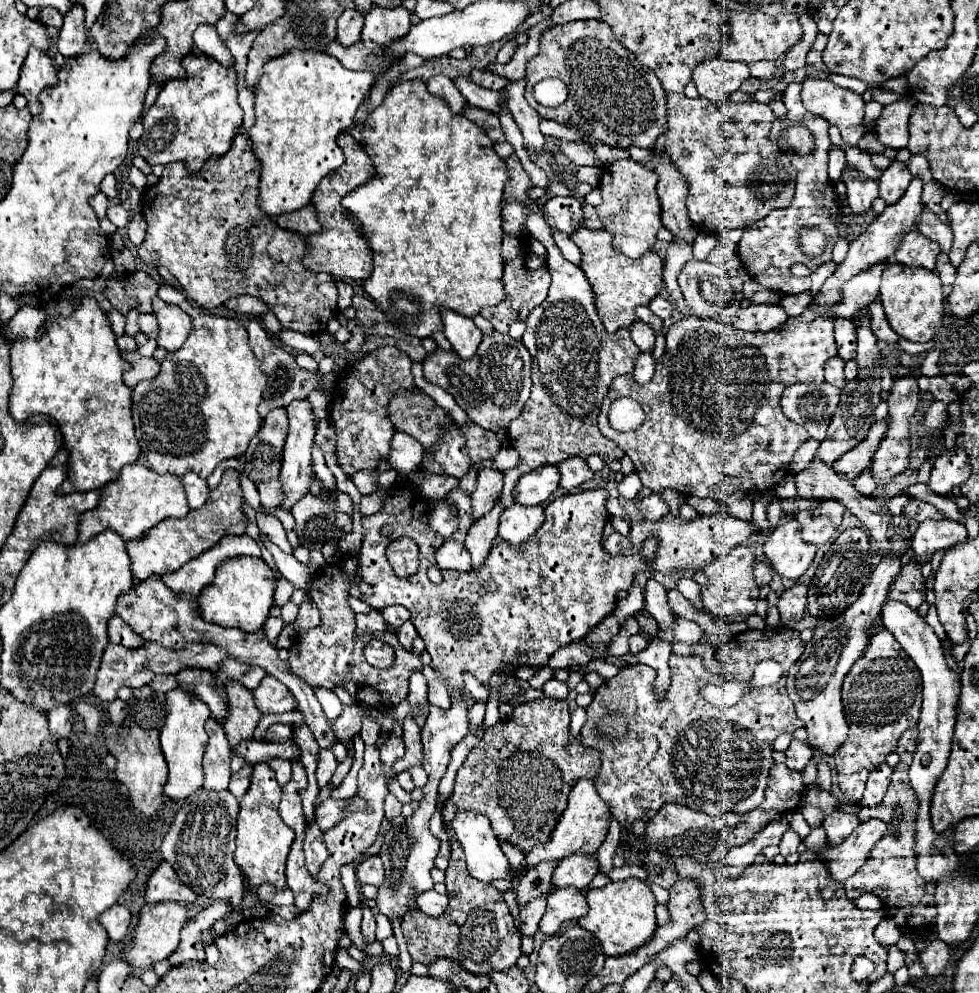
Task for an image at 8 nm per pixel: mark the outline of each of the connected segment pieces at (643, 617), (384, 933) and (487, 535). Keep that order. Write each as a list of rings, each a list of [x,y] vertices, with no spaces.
[[[646,610],[636,612],[636,620],[638,620],[638,624],[644,628],[644,632],[648,632],[652,638],[656,638],[656,634],[658,634],[658,624],[656,624],[656,620],[654,620]]]
[[[376,914],[376,938],[384,940],[388,936],[392,936],[390,920],[386,920],[386,916],[382,916],[382,914]]]
[[[496,504],[494,510],[490,510],[486,516],[480,516],[478,520],[472,522],[472,528],[466,534],[464,546],[472,556],[472,570],[480,568],[490,552],[490,546],[494,538],[498,536],[498,520],[500,520],[502,508]]]

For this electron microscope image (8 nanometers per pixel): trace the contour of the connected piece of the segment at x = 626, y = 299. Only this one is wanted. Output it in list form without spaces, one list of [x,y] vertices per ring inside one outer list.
[[[580,228],[572,236],[574,244],[582,250],[582,264],[586,278],[590,280],[596,294],[596,308],[608,332],[616,332],[620,328],[630,328],[636,322],[636,306],[648,306],[652,298],[656,298],[664,288],[664,262],[656,252],[646,252],[640,258],[628,258],[626,254],[614,248],[614,238],[604,230],[588,230]]]

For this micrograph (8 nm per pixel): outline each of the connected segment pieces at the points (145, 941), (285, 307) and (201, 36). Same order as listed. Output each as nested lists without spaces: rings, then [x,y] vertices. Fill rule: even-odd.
[[[156,902],[156,904],[144,904],[140,912],[140,924],[132,932],[134,946],[128,950],[126,960],[140,970],[148,970],[154,962],[166,960],[180,944],[180,930],[190,920],[188,908],[184,908],[178,902]]]
[[[238,134],[238,136],[234,138],[230,150],[228,150],[224,156],[214,156],[214,158],[210,158],[210,160],[206,162],[204,170],[200,170],[200,172],[188,172],[188,170],[186,170],[186,164],[178,164],[178,162],[166,164],[164,174],[160,176],[158,184],[146,188],[146,192],[144,192],[142,214],[144,214],[146,222],[148,222],[148,236],[146,236],[146,240],[138,246],[138,256],[140,256],[140,260],[142,260],[146,266],[152,266],[152,268],[162,266],[162,268],[166,268],[172,276],[176,276],[178,282],[182,284],[184,294],[186,294],[190,300],[194,300],[196,304],[200,304],[202,308],[210,308],[210,310],[212,310],[212,308],[224,304],[224,302],[230,300],[230,298],[236,298],[236,296],[240,296],[240,294],[250,294],[250,296],[262,298],[262,300],[268,304],[270,312],[274,312],[276,318],[282,322],[284,328],[288,328],[288,330],[298,330],[298,332],[304,332],[304,334],[316,334],[316,332],[320,332],[320,330],[326,332],[328,320],[334,318],[334,316],[338,314],[338,308],[336,308],[336,280],[334,280],[334,276],[330,276],[330,274],[314,274],[314,272],[310,272],[310,270],[306,270],[306,268],[302,266],[302,258],[304,258],[304,254],[306,254],[308,248],[310,248],[308,242],[306,242],[306,238],[304,238],[302,234],[296,234],[296,232],[290,232],[290,230],[280,228],[280,226],[274,222],[274,218],[266,216],[266,214],[258,208],[258,192],[260,192],[260,160],[254,156],[250,138],[248,138],[246,134]]]
[[[200,26],[194,32],[194,44],[196,48],[200,48],[202,52],[218,58],[218,62],[223,66],[234,66],[234,58],[230,54],[230,50],[224,48],[218,32],[214,26]]]

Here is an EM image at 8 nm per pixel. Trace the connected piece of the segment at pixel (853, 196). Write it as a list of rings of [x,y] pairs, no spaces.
[[[848,178],[846,180],[848,194],[846,202],[850,210],[858,216],[862,212],[868,212],[872,208],[872,202],[876,200],[878,194],[878,184],[872,178]]]

